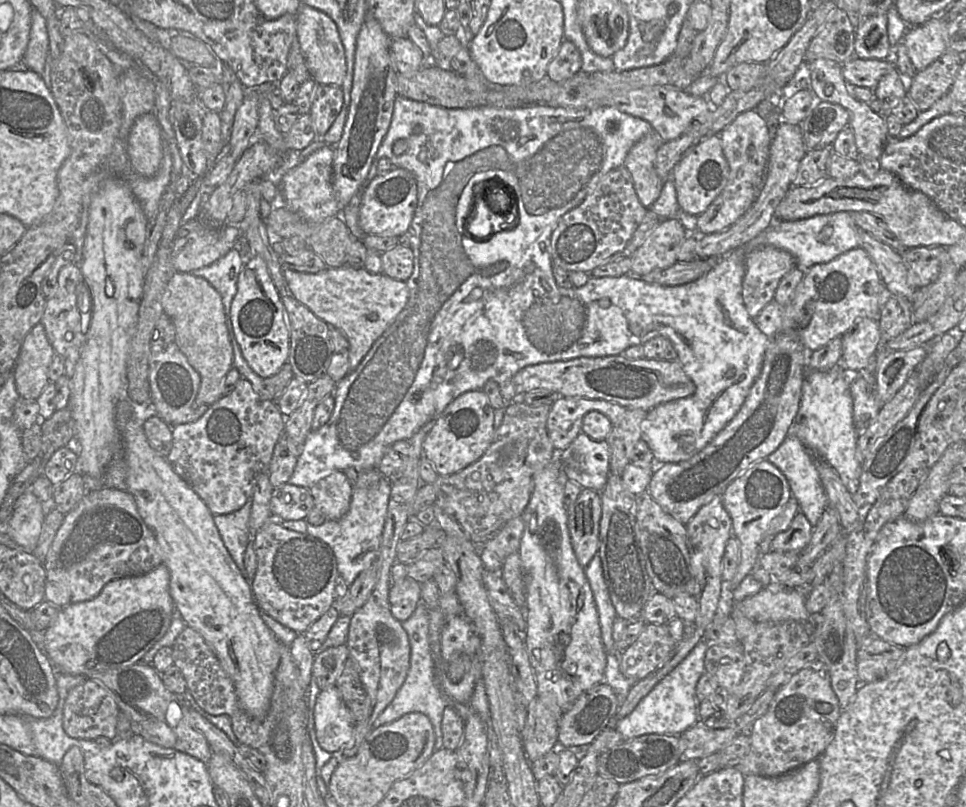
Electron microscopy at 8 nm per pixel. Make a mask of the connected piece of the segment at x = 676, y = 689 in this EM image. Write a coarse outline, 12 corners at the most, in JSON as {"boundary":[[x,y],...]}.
{"boundary":[[700,642],[616,729],[628,741],[678,735],[698,718]]}

